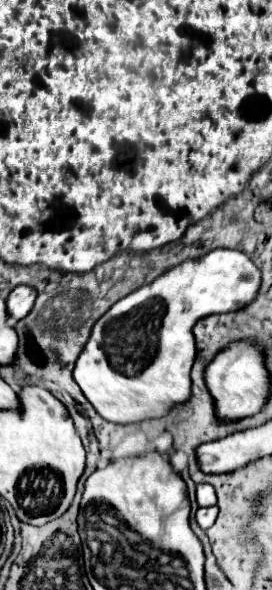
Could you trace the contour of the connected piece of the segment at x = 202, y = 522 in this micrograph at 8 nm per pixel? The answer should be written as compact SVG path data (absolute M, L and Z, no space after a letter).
M216 505L214 507L204 507L204 509L198 509L196 511L196 521L198 521L198 525L202 529L208 529L208 527L214 525L216 515L218 515L218 507Z

